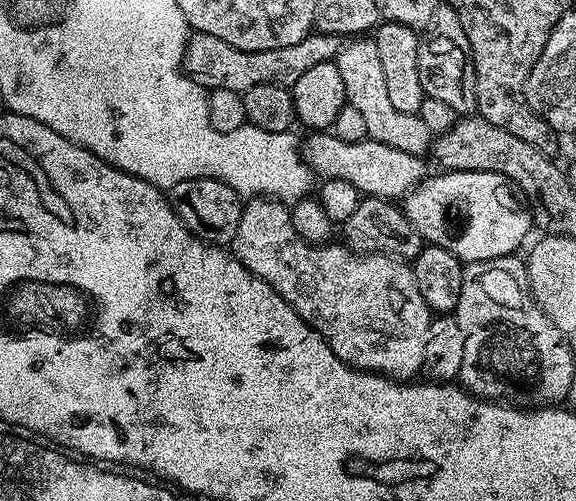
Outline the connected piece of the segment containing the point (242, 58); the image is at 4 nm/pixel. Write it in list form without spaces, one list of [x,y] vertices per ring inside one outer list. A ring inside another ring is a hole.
[[[193,33],[187,41],[183,71],[207,90],[230,89],[241,94],[257,84],[293,86],[304,70],[310,70],[325,60],[333,61],[338,44],[340,40],[337,36],[311,34],[296,42],[296,46],[284,46],[280,50],[240,51],[215,35]]]

